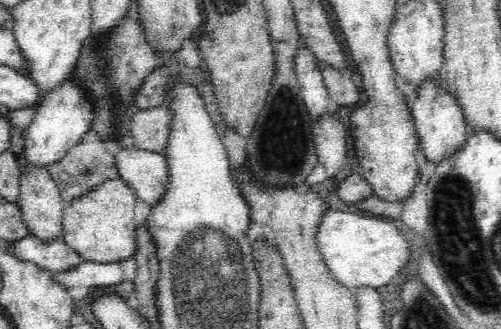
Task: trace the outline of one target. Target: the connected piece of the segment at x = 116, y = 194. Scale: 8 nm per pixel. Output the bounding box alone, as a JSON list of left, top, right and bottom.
[63,180,137,264]

